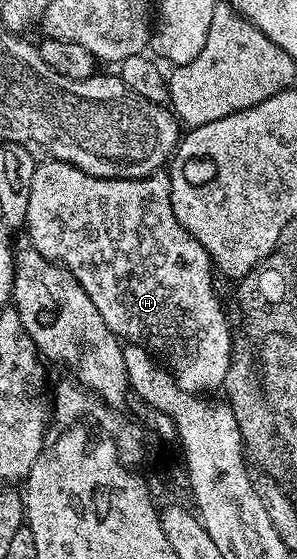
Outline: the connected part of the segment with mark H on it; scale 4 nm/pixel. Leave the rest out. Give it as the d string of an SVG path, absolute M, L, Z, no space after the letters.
M44 160L37 165L34 180L30 184L30 205L26 207L24 220L26 231L28 230L27 241L38 252L42 252L42 256L65 266L74 276L74 280L78 280L78 284L82 284L82 288L86 288L86 296L90 296L94 308L98 308L102 320L106 320L106 324L114 331L117 338L148 350L148 353L163 363L180 388L188 393L208 396L212 394L211 390L219 391L223 387L226 372L230 372L230 364L234 357L232 330L228 327L224 306L220 303L219 296L216 295L215 284L212 283L212 274L214 275L212 258L206 252L206 248L202 248L202 244L198 244L198 240L194 240L194 236L190 236L190 232L186 232L186 228L182 228L182 224L174 216L172 180L167 173L157 172L145 178L99 178L82 172L82 168L71 166L69 162Z

